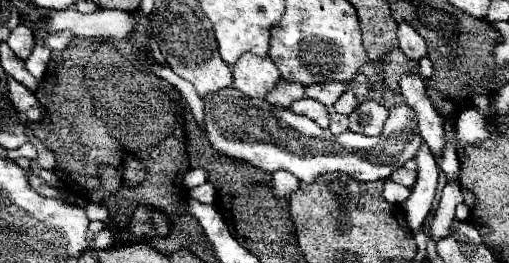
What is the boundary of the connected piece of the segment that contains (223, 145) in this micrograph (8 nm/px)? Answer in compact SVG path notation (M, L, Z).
M234 88L206 94L204 104L208 142L214 146L214 150L226 154L228 158L252 164L260 170L266 170L268 174L286 170L306 184L316 182L316 178L326 172L342 172L360 182L384 178L384 198L392 204L402 204L410 194L410 188L388 180L388 176L398 166L414 158L422 144L422 136L416 124L416 112L406 104L394 106L390 110L388 124L384 124L382 134L376 138L354 134L348 130L334 136L330 130L320 128L310 118L302 118L288 108L268 104L262 98L248 98Z

